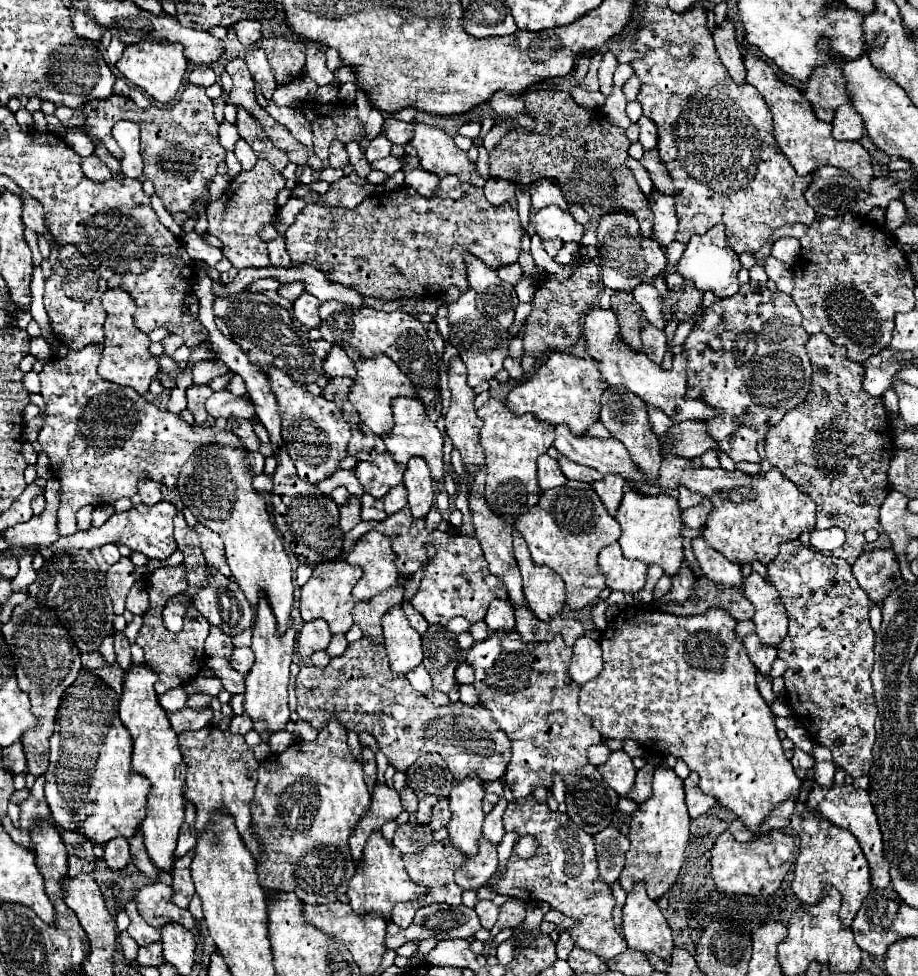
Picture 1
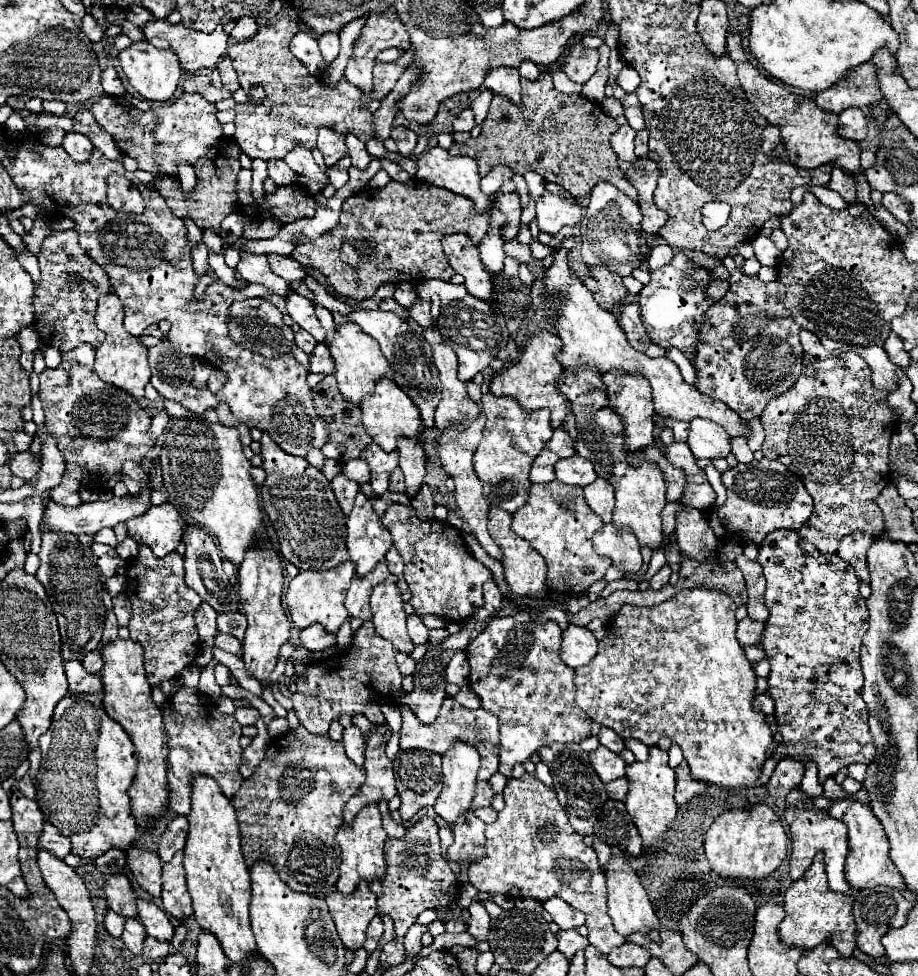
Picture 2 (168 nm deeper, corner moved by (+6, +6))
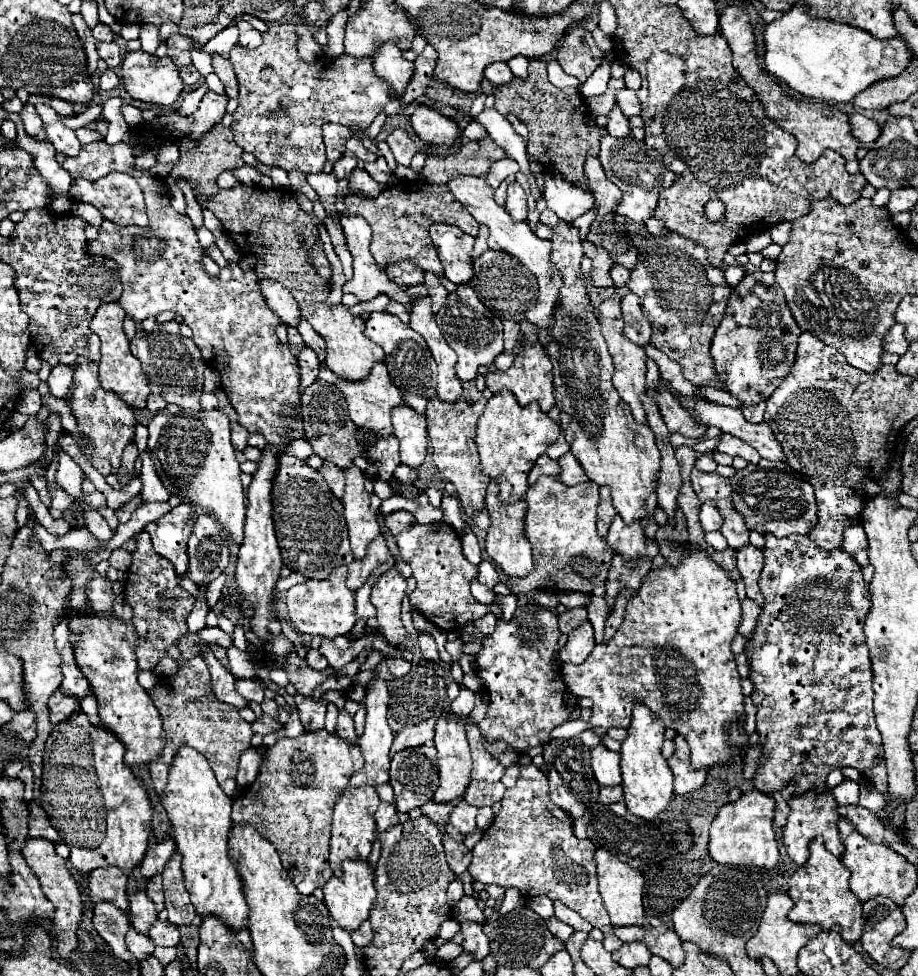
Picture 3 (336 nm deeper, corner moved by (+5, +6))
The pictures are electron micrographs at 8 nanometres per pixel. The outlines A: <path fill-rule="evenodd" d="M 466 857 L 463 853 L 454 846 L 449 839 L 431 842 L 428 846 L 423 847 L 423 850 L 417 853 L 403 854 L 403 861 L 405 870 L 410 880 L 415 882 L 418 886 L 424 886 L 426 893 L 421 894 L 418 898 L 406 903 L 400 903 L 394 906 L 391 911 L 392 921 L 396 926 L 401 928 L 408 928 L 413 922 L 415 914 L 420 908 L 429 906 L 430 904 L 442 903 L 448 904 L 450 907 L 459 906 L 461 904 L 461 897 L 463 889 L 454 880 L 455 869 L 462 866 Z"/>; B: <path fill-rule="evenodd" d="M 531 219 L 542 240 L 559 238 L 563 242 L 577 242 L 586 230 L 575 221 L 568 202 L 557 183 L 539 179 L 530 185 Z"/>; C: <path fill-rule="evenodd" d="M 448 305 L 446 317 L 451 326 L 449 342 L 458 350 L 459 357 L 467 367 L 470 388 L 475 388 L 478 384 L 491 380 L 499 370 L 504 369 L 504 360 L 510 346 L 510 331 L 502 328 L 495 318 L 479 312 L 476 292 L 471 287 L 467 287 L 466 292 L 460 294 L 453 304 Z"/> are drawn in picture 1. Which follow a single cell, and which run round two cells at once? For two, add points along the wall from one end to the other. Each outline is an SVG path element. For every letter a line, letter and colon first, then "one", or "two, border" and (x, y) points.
A: one
B: two, border (568, 209), (554, 204), (547, 204), (532, 212)
C: one

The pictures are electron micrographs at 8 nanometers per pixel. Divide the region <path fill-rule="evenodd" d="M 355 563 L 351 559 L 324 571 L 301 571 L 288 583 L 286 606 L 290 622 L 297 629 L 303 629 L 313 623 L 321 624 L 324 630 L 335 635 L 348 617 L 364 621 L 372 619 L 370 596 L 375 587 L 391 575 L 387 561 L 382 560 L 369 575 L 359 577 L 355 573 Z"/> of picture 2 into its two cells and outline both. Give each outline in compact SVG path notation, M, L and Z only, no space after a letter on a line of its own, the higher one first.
M349 559L330 570L301 571L292 580L290 579L286 591L286 606L292 625L300 630L313 623L319 623L324 630L335 635L349 617L344 601L347 589L356 576L355 570L355 563Z
M382 560L373 568L369 575L362 577L354 576L347 589L344 605L349 617L360 618L364 621L372 619L370 596L375 587L384 582L391 575L387 567L387 561Z

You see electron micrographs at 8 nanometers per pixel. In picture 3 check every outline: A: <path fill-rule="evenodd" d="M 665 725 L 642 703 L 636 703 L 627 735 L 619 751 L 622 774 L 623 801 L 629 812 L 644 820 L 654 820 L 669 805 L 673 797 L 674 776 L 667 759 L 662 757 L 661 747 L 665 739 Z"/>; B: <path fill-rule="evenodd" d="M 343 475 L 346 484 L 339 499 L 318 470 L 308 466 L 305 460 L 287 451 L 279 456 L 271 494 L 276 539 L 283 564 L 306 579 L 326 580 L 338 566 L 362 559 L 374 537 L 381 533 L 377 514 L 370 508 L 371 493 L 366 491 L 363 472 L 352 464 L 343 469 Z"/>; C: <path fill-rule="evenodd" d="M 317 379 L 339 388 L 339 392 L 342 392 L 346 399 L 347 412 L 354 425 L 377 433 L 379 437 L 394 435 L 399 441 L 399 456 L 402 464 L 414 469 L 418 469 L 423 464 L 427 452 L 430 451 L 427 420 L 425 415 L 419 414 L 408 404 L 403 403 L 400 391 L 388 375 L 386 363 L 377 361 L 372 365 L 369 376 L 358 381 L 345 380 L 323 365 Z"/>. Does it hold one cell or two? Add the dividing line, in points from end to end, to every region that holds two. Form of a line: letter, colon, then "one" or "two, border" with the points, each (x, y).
A: one
B: two, border (341, 499), (349, 545), (355, 558)
C: two, border (403, 403), (396, 405), (390, 413), (390, 424), (393, 434)

